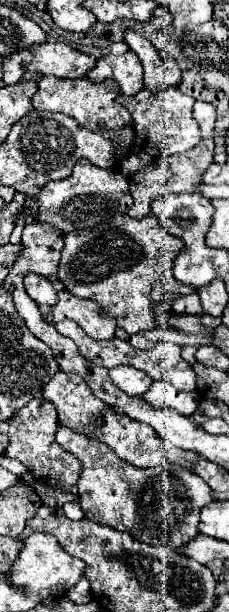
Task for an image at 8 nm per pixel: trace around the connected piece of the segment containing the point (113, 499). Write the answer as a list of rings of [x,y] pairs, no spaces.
[[[59,425],[57,443],[75,455],[81,463],[79,477],[79,503],[89,521],[113,527],[117,531],[129,531],[135,539],[151,545],[169,545],[179,549],[183,543],[197,537],[199,511],[213,501],[211,487],[191,471],[161,471],[139,469],[119,459],[113,449],[85,437],[69,427]]]

